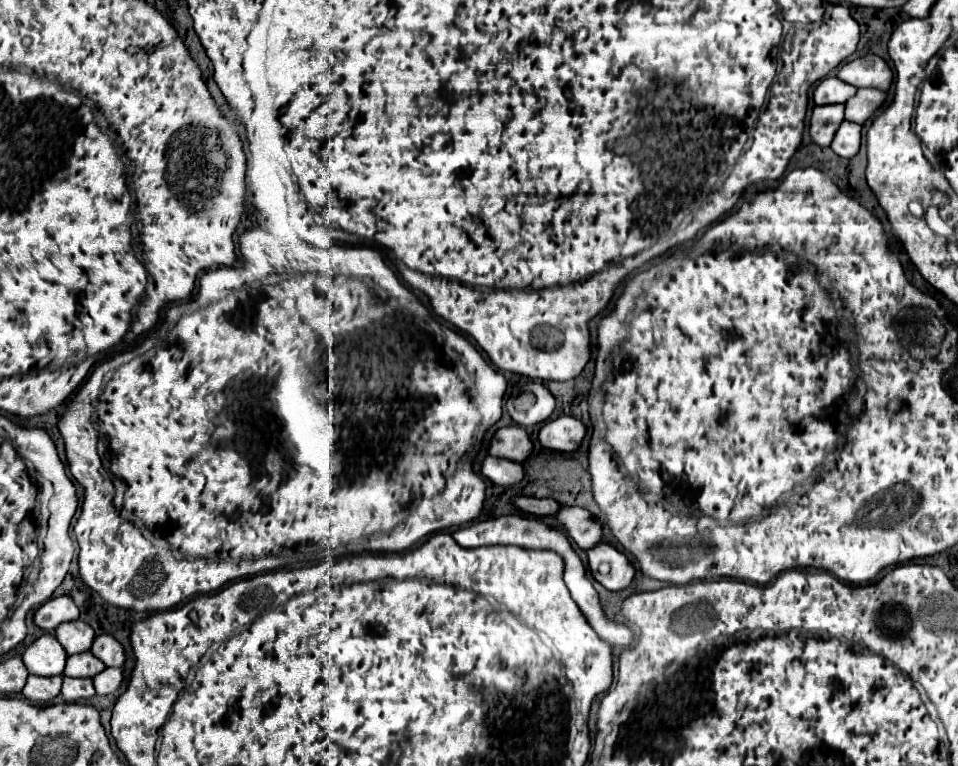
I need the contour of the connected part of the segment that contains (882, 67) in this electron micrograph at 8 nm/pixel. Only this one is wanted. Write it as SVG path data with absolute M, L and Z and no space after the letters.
M864 56L856 58L838 70L838 78L856 86L856 88L878 88L888 90L892 84L892 70L880 56Z

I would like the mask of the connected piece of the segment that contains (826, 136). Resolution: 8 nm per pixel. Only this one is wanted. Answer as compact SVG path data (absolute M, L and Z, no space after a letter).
M844 104L816 106L810 120L812 140L820 146L830 146L836 130L840 128L840 122L844 122Z

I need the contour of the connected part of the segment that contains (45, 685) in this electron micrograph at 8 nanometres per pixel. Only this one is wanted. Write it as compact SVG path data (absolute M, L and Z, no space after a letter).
M30 676L22 694L30 702L44 704L44 702L50 702L52 698L56 698L60 694L60 688L62 688L62 676L50 676L50 678Z

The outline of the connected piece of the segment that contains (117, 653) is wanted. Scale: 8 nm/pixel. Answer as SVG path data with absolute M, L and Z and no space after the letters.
M102 634L102 636L96 636L90 652L100 658L106 666L114 666L114 668L122 668L124 662L126 662L126 654L124 654L124 648L122 644L108 636L108 634Z

